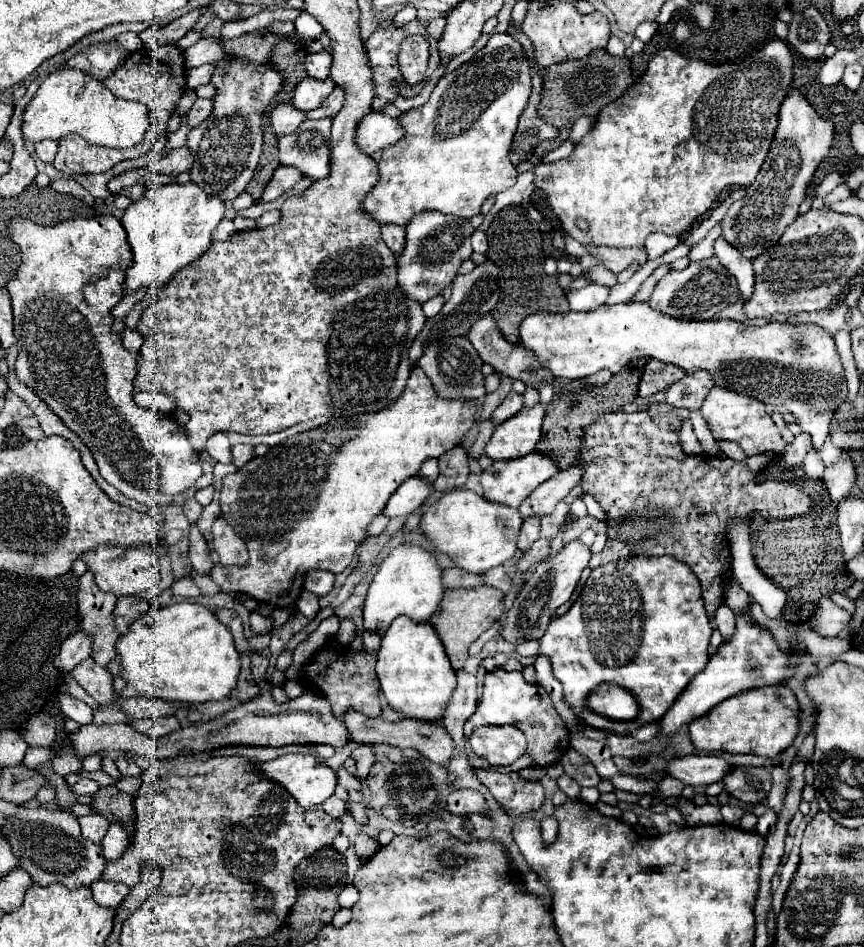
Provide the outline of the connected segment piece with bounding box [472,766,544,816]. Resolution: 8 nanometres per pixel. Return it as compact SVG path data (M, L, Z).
M474 768L476 778L492 792L496 802L510 816L520 816L532 810L538 810L544 802L544 788L540 782L530 782L518 772L500 774L488 768Z

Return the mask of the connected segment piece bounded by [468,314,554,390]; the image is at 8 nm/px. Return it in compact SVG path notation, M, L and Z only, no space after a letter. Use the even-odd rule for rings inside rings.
M486 314L484 318L480 318L478 322L474 322L474 326L468 330L468 340L474 344L474 348L478 350L480 358L484 364L490 364L498 374L508 376L512 380L522 380L526 386L532 386L534 390L538 390L540 384L552 384L554 376L550 376L550 372L538 362L538 358L534 358L532 350L526 350L524 346L516 346L510 344L502 332L496 326L496 320L492 314ZM532 364L534 364L534 372L532 372Z

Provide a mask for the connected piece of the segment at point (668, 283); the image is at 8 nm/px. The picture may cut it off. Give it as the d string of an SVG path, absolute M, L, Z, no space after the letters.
M706 258L700 262L690 262L680 272L668 272L654 288L654 294L650 298L650 306L654 310L660 310L664 314L670 314L672 318L682 320L712 320L718 312L728 308L730 304L740 300L738 282L730 278L730 272L718 262L718 258Z

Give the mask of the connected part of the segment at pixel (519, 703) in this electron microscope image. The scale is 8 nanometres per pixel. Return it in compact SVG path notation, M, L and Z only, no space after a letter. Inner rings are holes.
M496 670L496 672L488 672L484 678L484 698L482 704L478 706L478 710L470 716L470 720L466 722L466 738L470 738L472 730L476 726L484 726L484 724L516 724L528 738L528 752L534 750L532 758L520 758L518 762L512 764L512 770L520 770L520 768L528 768L528 766L550 766L554 760L560 760L562 754L568 748L568 730L562 722L562 718L558 718L558 714L554 714L554 706L550 702L550 696L546 694L546 690L542 690L542 686L538 684L528 684L522 678L522 672L504 672L504 670Z

